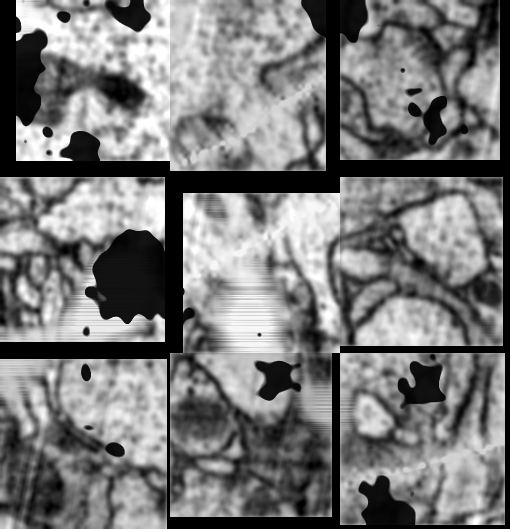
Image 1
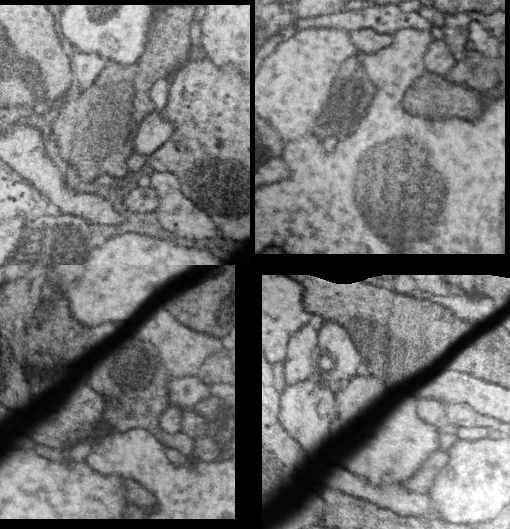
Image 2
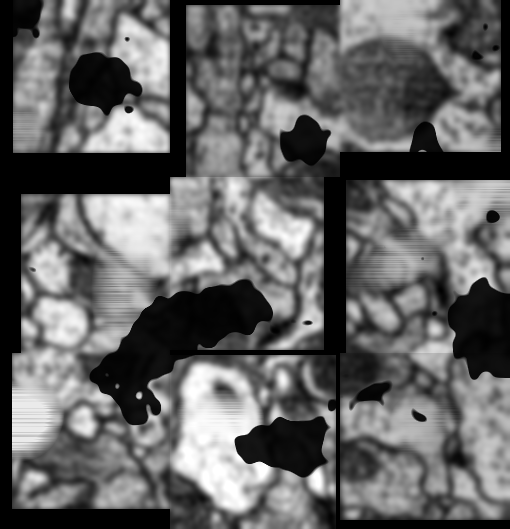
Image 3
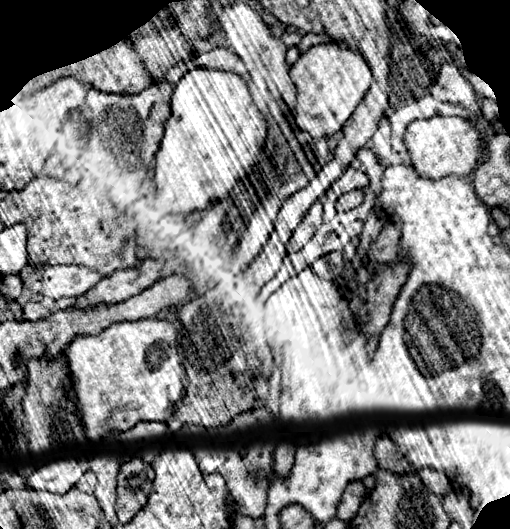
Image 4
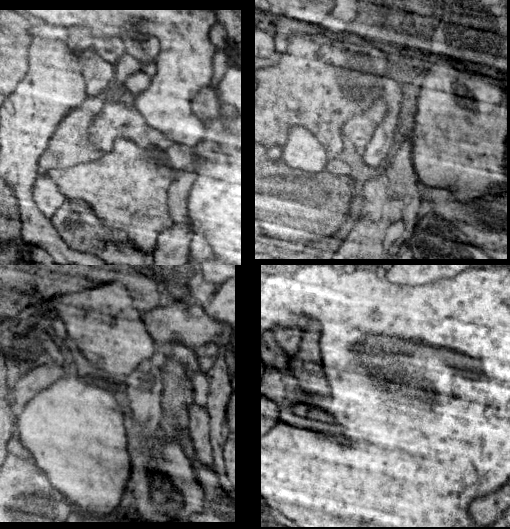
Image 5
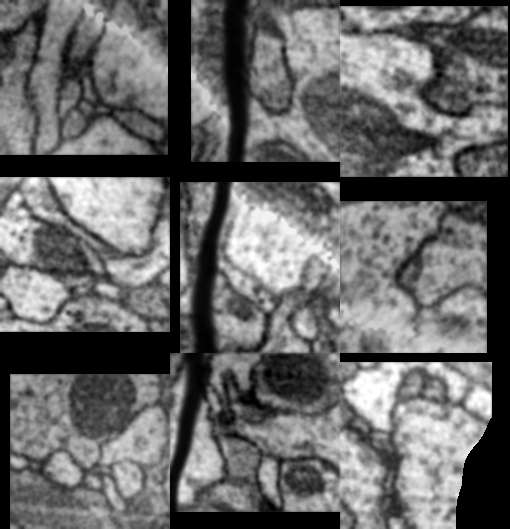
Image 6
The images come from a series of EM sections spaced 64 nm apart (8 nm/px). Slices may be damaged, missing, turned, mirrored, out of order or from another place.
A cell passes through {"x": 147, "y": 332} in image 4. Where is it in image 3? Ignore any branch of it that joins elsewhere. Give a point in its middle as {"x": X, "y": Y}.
{"x": 221, "y": 448}

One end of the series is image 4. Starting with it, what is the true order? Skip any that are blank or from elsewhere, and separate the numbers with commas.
4, 1, 5, 2, 6, 3

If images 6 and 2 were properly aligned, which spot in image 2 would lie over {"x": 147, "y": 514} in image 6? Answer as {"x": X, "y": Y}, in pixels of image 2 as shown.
{"x": 97, "y": 217}

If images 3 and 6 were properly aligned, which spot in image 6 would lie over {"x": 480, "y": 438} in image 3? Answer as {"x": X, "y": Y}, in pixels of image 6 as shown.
{"x": 419, "y": 486}

